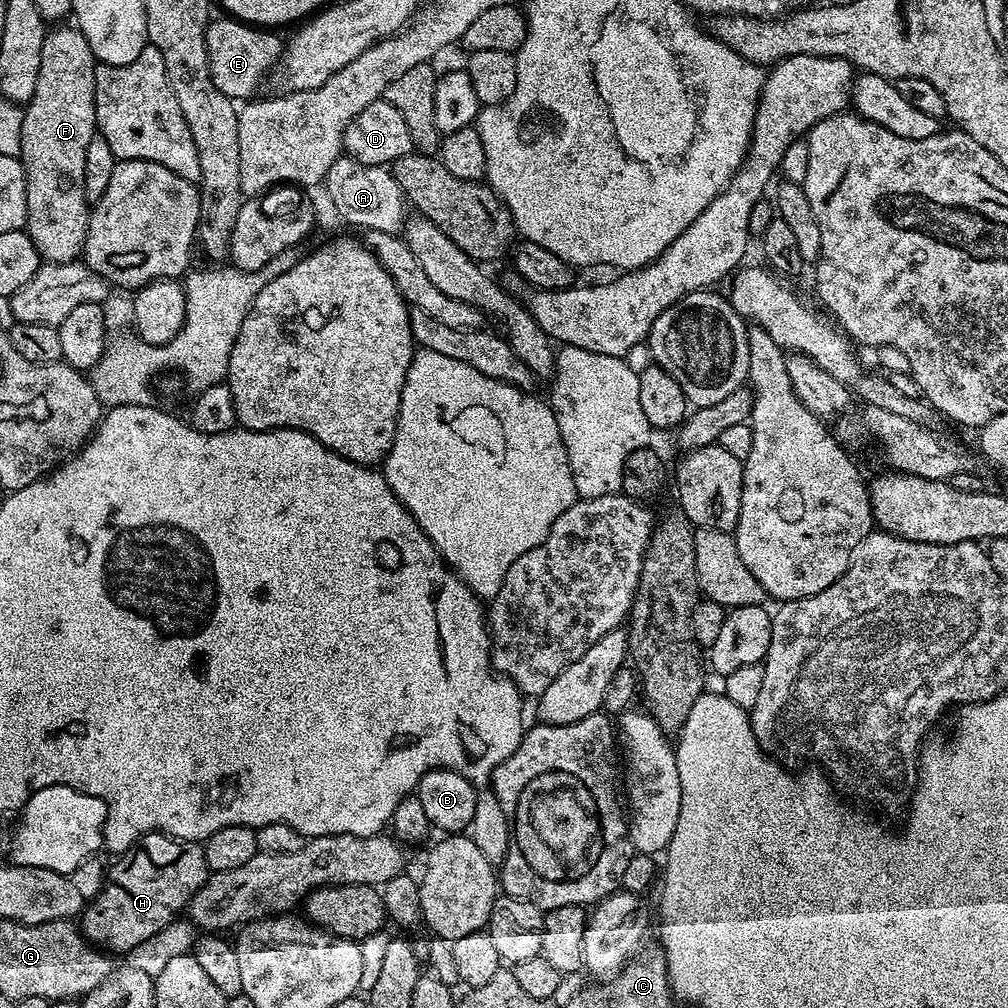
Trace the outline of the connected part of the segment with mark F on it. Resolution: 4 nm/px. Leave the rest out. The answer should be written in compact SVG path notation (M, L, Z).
M56 26L53 30L45 31L42 42L42 66L38 66L38 83L34 85L34 94L28 99L26 107L23 109L23 120L21 122L21 144L18 153L20 160L24 163L24 173L26 174L26 206L28 207L28 222L26 231L28 237L34 242L38 250L41 261L49 264L65 264L71 260L76 260L84 251L86 234L88 233L88 218L90 215L90 202L86 198L84 189L84 175L86 174L86 146L90 146L90 138L97 135L96 126L96 69L97 58L90 50L90 42L80 33L75 26Z

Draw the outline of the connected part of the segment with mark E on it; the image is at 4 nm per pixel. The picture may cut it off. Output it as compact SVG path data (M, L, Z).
M235 18L224 19L228 20L213 19L206 30L206 58L210 66L212 81L214 86L218 86L218 90L222 90L222 94L226 94L234 102L248 99L251 101L257 95L255 92L259 90L260 83L264 80L264 72L271 73L279 64L282 55L282 40L272 33L275 31L265 30L263 27L253 26Z

